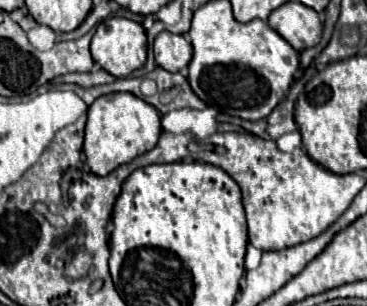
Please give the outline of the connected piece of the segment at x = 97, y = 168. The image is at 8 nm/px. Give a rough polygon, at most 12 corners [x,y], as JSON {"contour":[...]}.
{"contour":[[127,92],[89,106],[83,152],[107,176],[153,150],[161,114]]}

